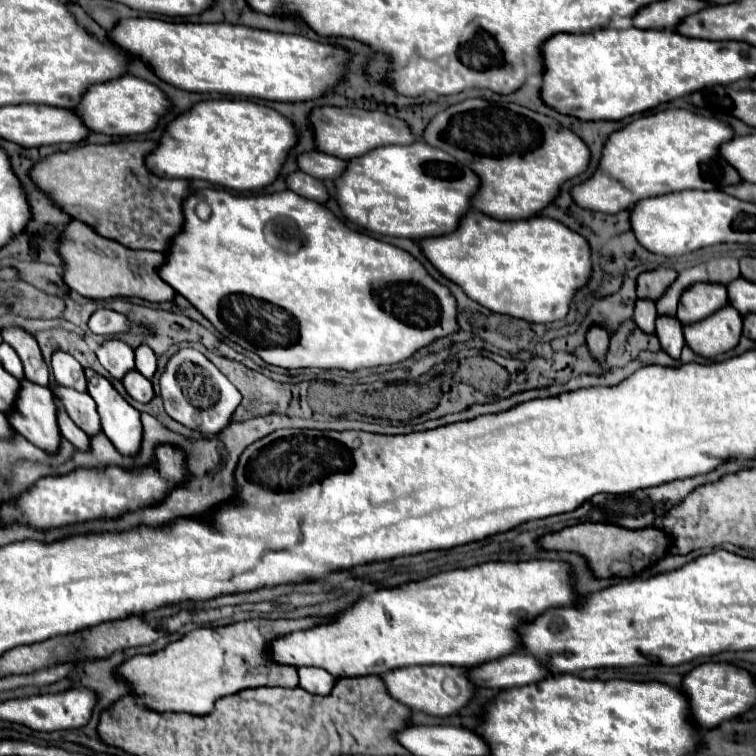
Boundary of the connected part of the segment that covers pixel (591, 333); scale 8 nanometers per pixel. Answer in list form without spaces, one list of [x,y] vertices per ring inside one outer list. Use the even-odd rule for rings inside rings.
[[[592,326],[586,334],[586,344],[596,358],[604,358],[608,350],[608,332],[602,326]]]

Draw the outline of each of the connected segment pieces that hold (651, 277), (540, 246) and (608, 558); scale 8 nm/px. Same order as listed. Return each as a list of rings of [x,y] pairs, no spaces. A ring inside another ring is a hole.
[[[656,268],[650,272],[642,272],[636,280],[636,296],[656,300],[660,294],[668,290],[668,286],[676,280],[678,272],[672,268]]]
[[[468,210],[460,220],[460,228],[452,232],[452,236],[430,236],[428,240],[416,240],[426,260],[450,282],[458,284],[468,298],[478,302],[480,306],[508,314],[514,318],[522,318],[528,322],[554,322],[562,320],[568,312],[568,306],[592,272],[590,264],[590,248],[588,242],[570,228],[564,228],[558,220],[548,220],[544,216],[534,216],[528,220],[496,220],[482,212]]]
[[[576,524],[570,528],[564,528],[560,532],[544,534],[538,538],[538,544],[544,550],[556,550],[556,552],[576,552],[586,558],[590,572],[596,578],[632,578],[638,576],[640,570],[648,568],[648,564],[654,564],[656,560],[666,556],[666,550],[670,548],[670,536],[666,536],[660,530],[644,528],[644,530],[626,530],[614,524]]]

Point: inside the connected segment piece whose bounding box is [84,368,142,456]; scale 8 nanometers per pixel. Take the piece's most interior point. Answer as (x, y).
(120, 422)

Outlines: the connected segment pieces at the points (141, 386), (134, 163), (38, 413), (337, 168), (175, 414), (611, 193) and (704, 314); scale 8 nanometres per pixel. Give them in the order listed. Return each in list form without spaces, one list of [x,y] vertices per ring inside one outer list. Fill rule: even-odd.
[[[130,370],[124,378],[122,378],[122,384],[126,388],[126,392],[138,400],[138,402],[150,402],[152,396],[154,396],[154,390],[152,390],[152,384],[148,378],[144,378],[140,372],[136,370]]]
[[[122,140],[106,146],[98,144],[86,144],[72,148],[68,152],[54,152],[46,156],[44,160],[36,162],[30,168],[32,182],[52,200],[56,208],[66,212],[70,218],[80,220],[88,224],[96,234],[120,242],[122,246],[136,248],[136,250],[156,250],[164,252],[170,244],[170,238],[180,232],[182,228],[182,200],[190,192],[186,180],[164,180],[148,172],[144,166],[144,156],[156,148],[156,142],[152,140]],[[92,148],[104,148],[106,154],[96,154]]]
[[[20,380],[20,390],[14,408],[6,414],[10,426],[26,440],[46,452],[56,452],[60,430],[56,424],[56,404],[50,388]]]
[[[304,152],[298,154],[296,164],[302,172],[320,178],[320,180],[334,180],[344,170],[344,160],[336,156],[328,156],[324,152]]]
[[[182,348],[166,364],[160,376],[160,394],[164,400],[164,410],[176,422],[184,424],[190,430],[202,434],[214,434],[228,424],[242,396],[234,384],[198,350]]]
[[[662,110],[662,112],[636,118],[624,128],[608,136],[602,148],[602,158],[598,162],[596,172],[582,184],[574,186],[570,190],[570,196],[584,210],[616,214],[620,210],[632,208],[642,198],[662,196],[662,194],[678,192],[678,190],[712,190],[718,186],[738,184],[742,180],[736,174],[736,170],[730,164],[722,162],[718,156],[718,146],[728,142],[730,138],[734,138],[734,132],[728,124],[724,124],[718,118],[696,116],[694,112],[688,112],[688,110]]]
[[[692,284],[688,292],[680,296],[678,304],[678,320],[682,324],[692,324],[698,320],[708,318],[710,314],[718,312],[724,304],[728,304],[726,286],[724,284]]]

